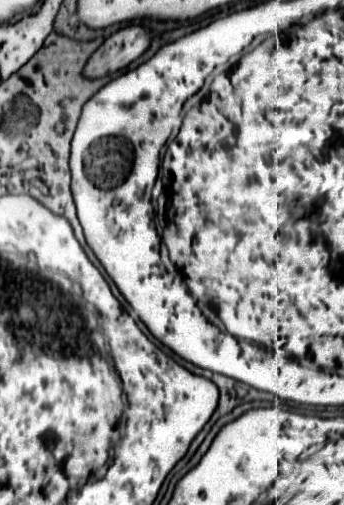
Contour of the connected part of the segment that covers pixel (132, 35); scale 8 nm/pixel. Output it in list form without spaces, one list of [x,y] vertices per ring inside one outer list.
[[[129,25],[113,33],[103,45],[89,57],[85,65],[85,77],[97,79],[115,73],[135,61],[149,47],[149,31],[145,27]]]

